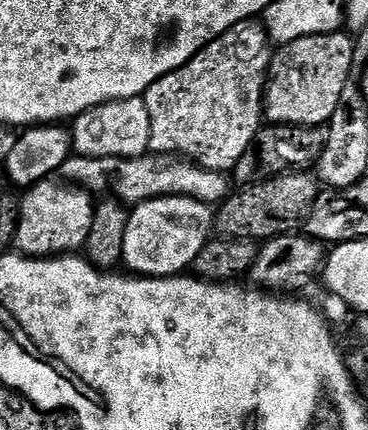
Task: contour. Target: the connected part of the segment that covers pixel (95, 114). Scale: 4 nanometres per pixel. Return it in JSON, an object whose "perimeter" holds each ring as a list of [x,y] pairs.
{"perimeter":[[[144,97],[124,98],[118,102],[108,102],[102,106],[83,112],[78,118],[72,119],[72,149],[82,158],[139,158],[150,153],[151,116],[147,116],[147,104]]]}

